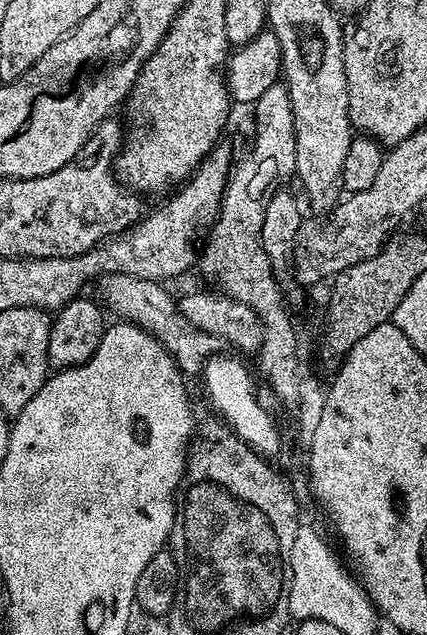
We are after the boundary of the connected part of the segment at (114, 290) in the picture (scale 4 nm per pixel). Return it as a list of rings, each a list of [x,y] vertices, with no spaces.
[[[113,273],[107,278],[100,289],[98,295],[101,304],[109,311],[112,310],[114,314],[120,316],[117,318],[132,322],[133,324],[141,326],[147,333],[154,336],[164,335],[164,341],[168,347],[172,347],[174,351],[194,351],[194,355],[176,355],[178,360],[178,368],[186,367],[185,376],[196,377],[199,376],[202,365],[198,361],[202,361],[206,351],[216,350],[218,342],[216,339],[208,339],[206,335],[200,333],[192,333],[188,325],[184,325],[184,321],[178,317],[178,329],[174,327],[175,314],[179,311],[177,300],[165,290],[166,287],[161,282],[154,280],[144,280],[138,277],[130,276],[129,274]]]

